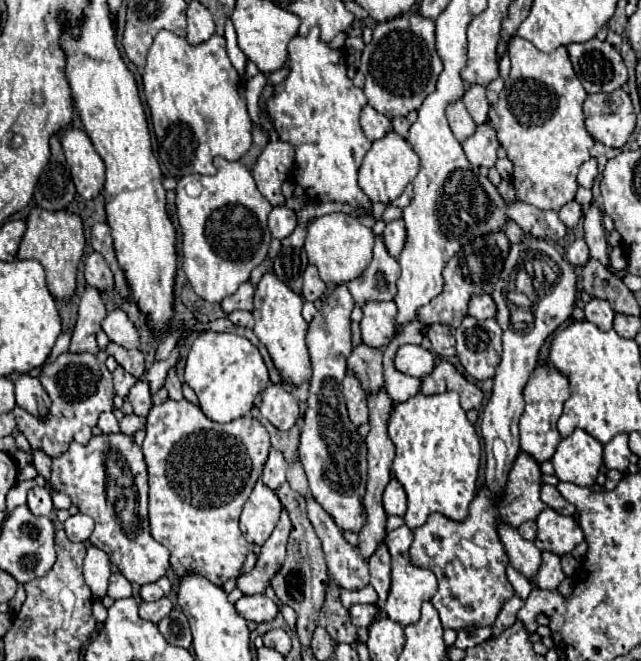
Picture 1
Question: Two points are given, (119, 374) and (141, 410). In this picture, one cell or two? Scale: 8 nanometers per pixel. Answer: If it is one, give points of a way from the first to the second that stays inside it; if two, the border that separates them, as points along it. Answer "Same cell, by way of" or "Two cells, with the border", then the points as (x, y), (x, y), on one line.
Two cells, with the border (126, 399), (126, 397), (129, 395), (129, 392), (131, 391), (131, 388), (138, 381)

